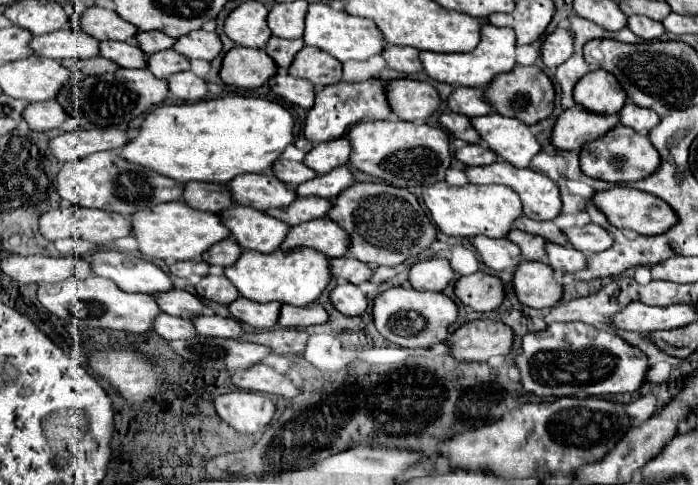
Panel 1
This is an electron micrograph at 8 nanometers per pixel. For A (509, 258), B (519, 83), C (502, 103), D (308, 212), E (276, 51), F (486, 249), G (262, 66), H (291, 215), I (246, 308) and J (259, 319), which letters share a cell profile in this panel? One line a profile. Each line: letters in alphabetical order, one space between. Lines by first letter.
A F
B C
D H
E
G
I J

